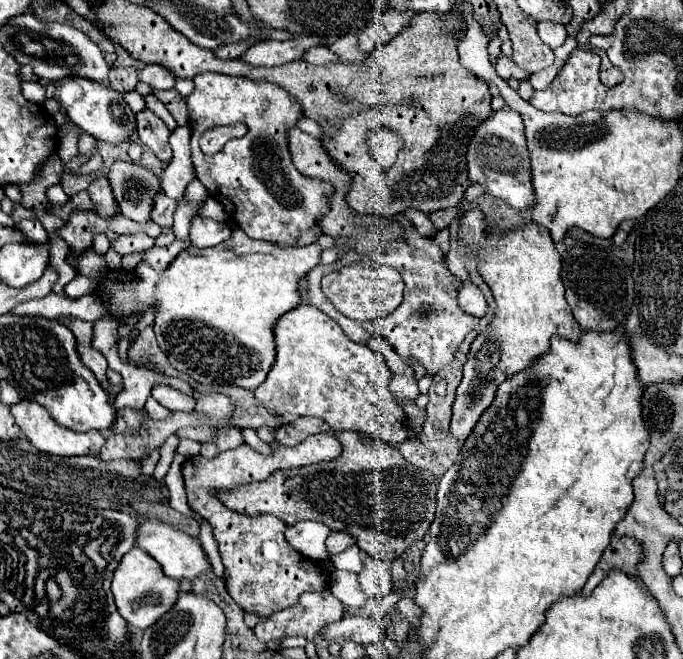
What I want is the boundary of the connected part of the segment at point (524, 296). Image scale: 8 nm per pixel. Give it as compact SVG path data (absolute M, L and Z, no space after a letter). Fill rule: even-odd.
M472 208L468 212L462 214L460 224L458 224L458 240L472 246L476 250L476 270L478 274L484 278L484 282L488 284L488 288L492 290L494 302L496 302L496 310L492 320L486 324L484 332L480 332L480 336L474 338L472 346L470 346L470 354L468 354L468 362L464 364L464 378L456 390L456 402L454 402L454 414L452 414L452 422L450 422L450 430L452 436L466 440L468 434L472 432L474 424L478 422L480 414L492 404L496 388L500 382L504 382L508 376L528 368L540 354L548 352L550 348L550 336L558 334L564 336L568 340L578 340L580 336L580 324L576 322L576 318L572 316L572 310L564 298L564 284L560 280L560 254L554 248L554 242L548 234L548 228L536 224L536 222L524 222L518 228L512 230L500 230L500 228L492 228L486 222L486 216L480 208Z

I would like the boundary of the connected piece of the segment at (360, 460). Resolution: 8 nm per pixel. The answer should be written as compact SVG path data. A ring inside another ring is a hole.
M299 417L292 424L276 430L276 440L287 447L296 446L316 433L327 432L340 440L342 454L328 464L316 464L306 471L301 468L274 472L264 484L252 482L218 494L230 508L248 516L274 514L286 524L298 520L324 522L330 530L346 532L356 538L356 544L372 558L392 562L400 558L410 544L424 540L436 512L438 480L422 470L416 470L398 448L356 432L334 432L320 418Z

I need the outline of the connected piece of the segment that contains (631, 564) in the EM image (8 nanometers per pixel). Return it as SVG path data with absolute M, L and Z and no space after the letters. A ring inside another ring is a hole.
M612 536L610 546L604 550L604 554L602 554L598 566L594 568L592 576L588 578L582 594L590 594L602 582L602 578L608 574L608 570L614 566L624 570L626 574L634 576L636 580L640 580L640 576L636 572L636 564L640 562L640 558L642 558L642 546L636 544L636 540Z

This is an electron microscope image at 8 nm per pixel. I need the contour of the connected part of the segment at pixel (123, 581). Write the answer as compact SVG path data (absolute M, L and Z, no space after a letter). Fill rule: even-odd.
M132 548L130 552L126 552L122 556L118 568L114 570L112 594L114 594L114 600L116 600L120 616L128 622L128 626L132 630L142 632L172 608L172 604L178 600L180 584L178 584L178 580L168 578L162 572L160 564L150 554L146 554L140 548Z

